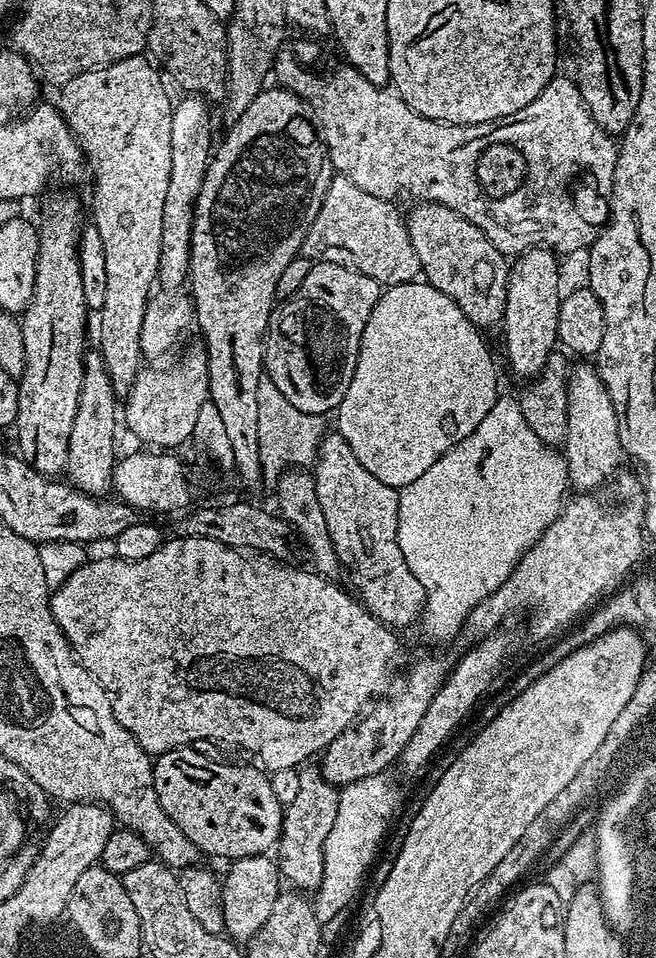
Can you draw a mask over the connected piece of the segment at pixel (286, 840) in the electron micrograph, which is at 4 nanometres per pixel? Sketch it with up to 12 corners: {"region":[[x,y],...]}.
{"region":[[301,765],[284,809],[279,874],[297,889],[322,882],[340,790]]}

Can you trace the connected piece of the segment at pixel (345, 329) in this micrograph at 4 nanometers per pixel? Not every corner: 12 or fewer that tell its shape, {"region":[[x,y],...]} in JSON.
{"region":[[316,262],[275,309],[263,371],[319,417],[354,378],[381,291]]}

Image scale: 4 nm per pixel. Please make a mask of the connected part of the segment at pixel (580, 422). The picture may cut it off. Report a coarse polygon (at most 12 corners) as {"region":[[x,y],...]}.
{"region":[[591,363],[568,374],[562,455],[582,493],[617,475],[618,414]]}

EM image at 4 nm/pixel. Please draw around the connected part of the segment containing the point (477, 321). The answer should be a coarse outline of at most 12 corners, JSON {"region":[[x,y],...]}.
{"region":[[420,202],[423,279],[471,324],[501,323],[509,261],[474,222]]}

